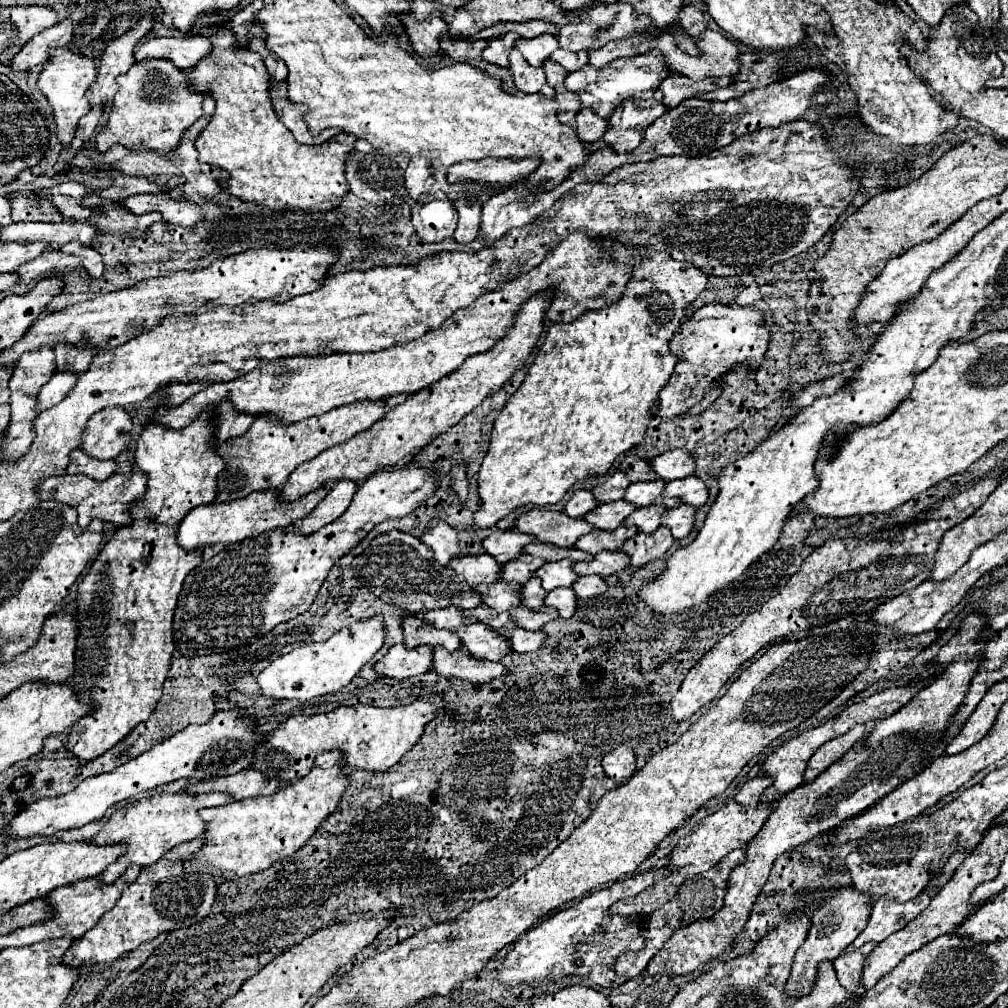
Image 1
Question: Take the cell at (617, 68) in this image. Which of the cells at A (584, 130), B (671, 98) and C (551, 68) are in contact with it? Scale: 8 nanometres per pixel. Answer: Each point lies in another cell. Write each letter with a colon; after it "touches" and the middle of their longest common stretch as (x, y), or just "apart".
A: touches (595, 112)
B: touches (662, 81)
C: touches (564, 80)

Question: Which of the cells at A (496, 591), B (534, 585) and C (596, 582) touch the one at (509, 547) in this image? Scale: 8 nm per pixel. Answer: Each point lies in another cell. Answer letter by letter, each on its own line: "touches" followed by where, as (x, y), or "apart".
A: apart
B: apart
C: apart

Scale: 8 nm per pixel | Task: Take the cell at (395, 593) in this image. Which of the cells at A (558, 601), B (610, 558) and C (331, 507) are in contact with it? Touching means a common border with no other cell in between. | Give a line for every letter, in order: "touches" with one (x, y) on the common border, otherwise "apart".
A: apart
B: apart
C: apart

